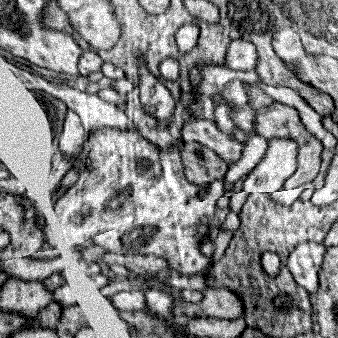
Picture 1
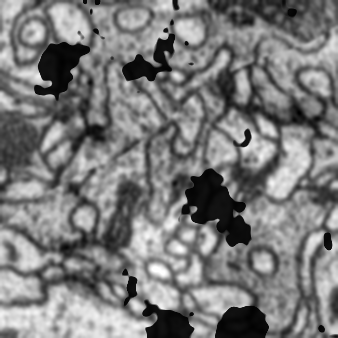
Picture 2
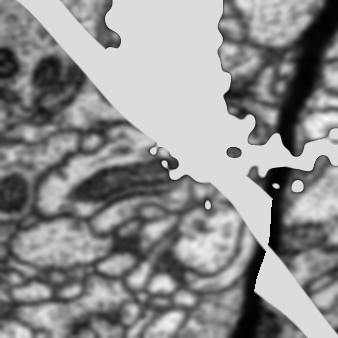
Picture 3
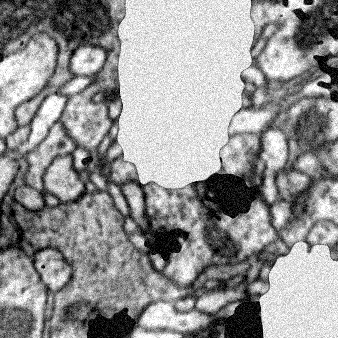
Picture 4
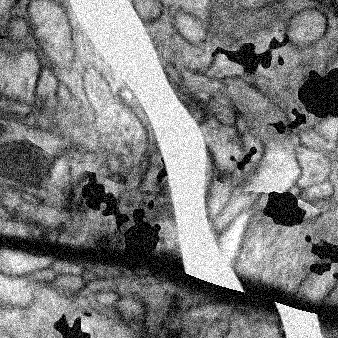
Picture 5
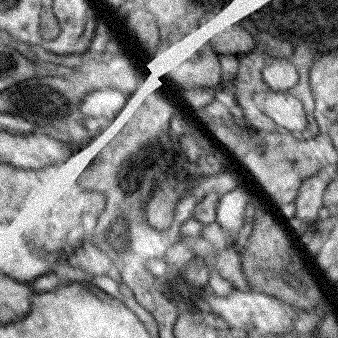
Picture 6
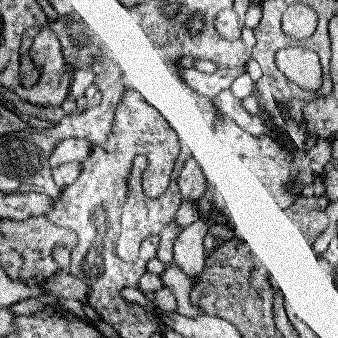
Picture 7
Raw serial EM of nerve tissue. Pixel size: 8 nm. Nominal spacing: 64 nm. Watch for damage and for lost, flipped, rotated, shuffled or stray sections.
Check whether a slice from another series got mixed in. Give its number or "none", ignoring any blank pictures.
3

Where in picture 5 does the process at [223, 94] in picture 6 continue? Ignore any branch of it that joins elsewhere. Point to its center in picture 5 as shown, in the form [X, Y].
[221, 109]

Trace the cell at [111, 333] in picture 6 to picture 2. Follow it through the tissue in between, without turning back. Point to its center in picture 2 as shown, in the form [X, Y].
[72, 315]

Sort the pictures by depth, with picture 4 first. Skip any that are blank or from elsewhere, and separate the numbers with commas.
4, 1, 5, 2, 7, 6

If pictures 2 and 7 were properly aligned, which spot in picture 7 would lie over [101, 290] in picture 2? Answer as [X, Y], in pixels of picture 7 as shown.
[80, 321]

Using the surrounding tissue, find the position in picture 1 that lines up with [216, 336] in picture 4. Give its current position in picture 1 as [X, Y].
[153, 326]

